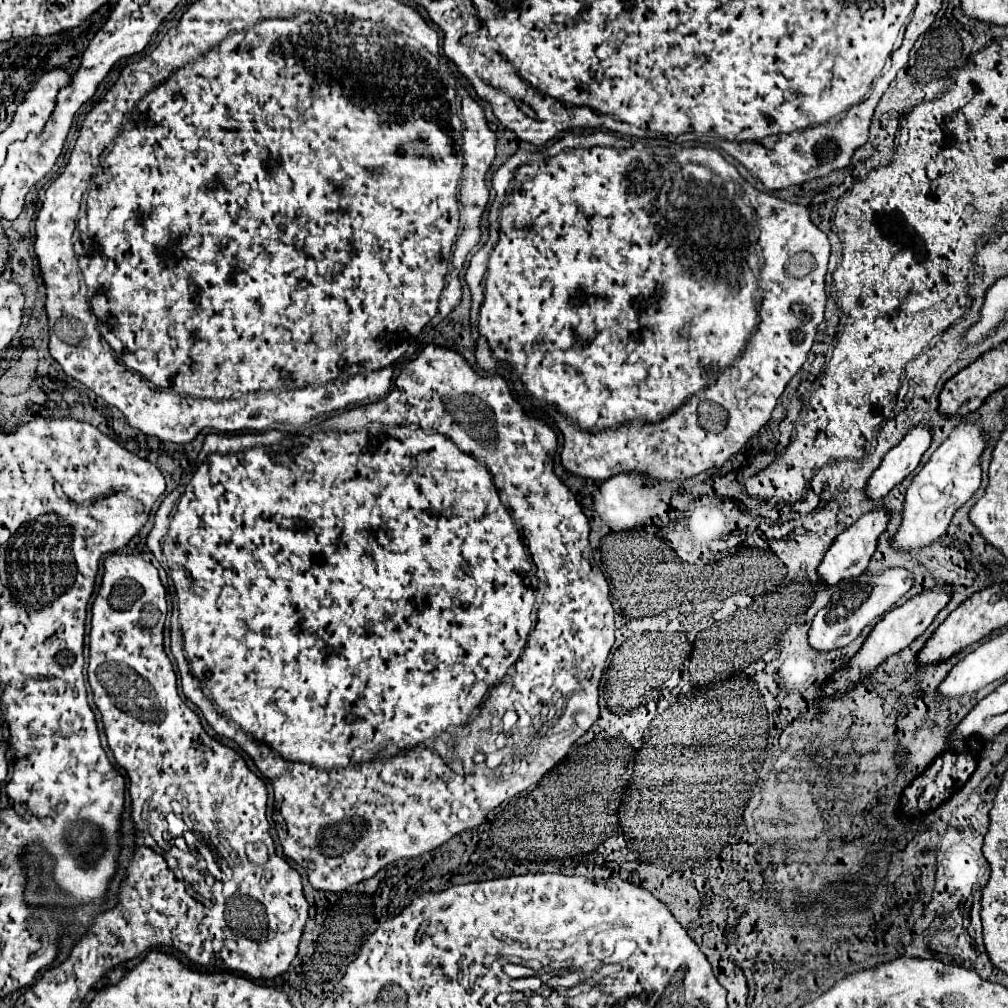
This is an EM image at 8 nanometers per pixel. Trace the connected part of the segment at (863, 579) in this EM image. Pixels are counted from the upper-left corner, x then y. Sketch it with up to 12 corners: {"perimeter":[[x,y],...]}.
{"perimeter":[[903,567],[843,581],[815,615],[817,651],[849,645],[913,585]]}

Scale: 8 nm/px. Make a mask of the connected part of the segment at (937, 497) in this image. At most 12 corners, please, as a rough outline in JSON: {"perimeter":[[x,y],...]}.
{"perimeter":[[961,421],[907,489],[895,549],[945,533],[979,489],[987,439]]}

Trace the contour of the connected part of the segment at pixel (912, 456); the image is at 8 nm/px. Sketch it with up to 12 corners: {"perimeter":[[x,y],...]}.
{"perimeter":[[931,425],[907,431],[867,483],[879,499],[915,471],[931,445]]}

